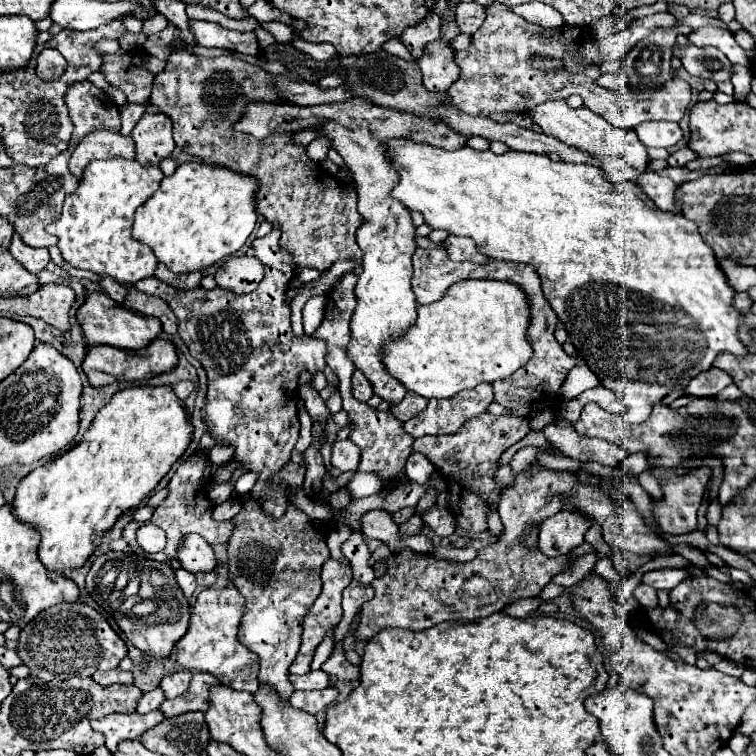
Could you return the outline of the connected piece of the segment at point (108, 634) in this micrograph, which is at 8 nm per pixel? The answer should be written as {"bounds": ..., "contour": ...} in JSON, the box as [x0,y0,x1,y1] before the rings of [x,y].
{"bounds":[16,603,128,681],"contour":[[[60,603],[44,613],[36,615],[22,631],[18,639],[16,653],[20,655],[22,663],[30,669],[32,677],[40,677],[42,681],[52,679],[64,679],[64,677],[92,677],[96,671],[108,671],[116,669],[118,663],[128,655],[124,639],[110,627],[110,623],[92,607],[86,603]]]}

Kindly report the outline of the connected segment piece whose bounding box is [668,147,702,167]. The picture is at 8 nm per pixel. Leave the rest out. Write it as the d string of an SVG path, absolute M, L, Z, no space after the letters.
M688 147L680 149L675 153L672 153L668 158L668 163L673 167L683 167L688 162L694 161L696 159L702 159L700 156L696 155L692 150Z

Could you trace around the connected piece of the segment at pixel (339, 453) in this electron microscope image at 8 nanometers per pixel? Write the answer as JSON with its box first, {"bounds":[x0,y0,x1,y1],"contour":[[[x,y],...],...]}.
{"bounds":[332,441,360,471],"contour":[[[336,441],[332,445],[332,465],[340,471],[356,471],[360,461],[360,449],[352,441]]]}

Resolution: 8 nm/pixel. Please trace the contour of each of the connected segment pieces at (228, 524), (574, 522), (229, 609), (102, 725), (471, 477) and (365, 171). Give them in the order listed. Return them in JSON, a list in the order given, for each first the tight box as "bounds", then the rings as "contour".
[{"bounds":[150,451,234,563],"contour":[[[196,451],[186,461],[180,463],[174,477],[170,479],[168,497],[154,509],[152,519],[150,519],[150,523],[156,523],[158,527],[162,527],[166,531],[166,547],[164,547],[164,551],[152,555],[152,559],[164,561],[164,563],[176,559],[180,541],[190,533],[200,533],[210,545],[216,545],[216,543],[226,545],[226,541],[230,541],[230,537],[234,533],[234,521],[212,521],[214,503],[208,497],[210,487],[204,487],[204,485],[212,483],[212,479],[204,481],[204,469],[208,467],[208,461],[210,461],[208,451]]]},{"bounds":[538,511,590,557],"contour":[[[560,511],[554,517],[546,519],[544,525],[540,525],[540,539],[538,547],[548,557],[560,557],[568,555],[572,549],[576,549],[588,531],[590,523],[584,517],[576,517],[576,513]]]},{"bounds":[172,585,258,693],"contour":[[[230,585],[224,589],[204,589],[192,607],[190,627],[186,635],[174,645],[172,657],[188,671],[212,673],[222,685],[234,687],[236,691],[256,693],[258,689],[258,657],[250,653],[238,639],[238,629],[244,613],[244,597]]]},{"bounds":[92,709,164,755],"contour":[[[156,709],[156,711],[146,713],[146,715],[140,715],[140,713],[132,713],[132,715],[112,713],[112,715],[106,715],[102,719],[92,721],[92,727],[106,737],[106,747],[114,755],[120,741],[140,739],[148,729],[152,729],[154,725],[158,725],[162,721],[164,721],[164,715],[162,715],[162,711]]]},{"bounds":[412,413,528,533],"contour":[[[484,413],[476,419],[464,423],[464,427],[454,435],[418,437],[414,439],[412,453],[424,453],[434,467],[444,475],[450,489],[450,509],[456,517],[456,525],[472,533],[486,531],[486,513],[499,501],[497,482],[494,482],[496,463],[501,455],[528,433],[528,419],[522,417],[494,417]]]},{"bounds":[236,97,468,405],"contour":[[[352,97],[350,101],[344,101],[344,103],[326,103],[326,105],[314,105],[314,107],[248,103],[248,111],[236,123],[236,129],[242,131],[242,133],[250,133],[258,139],[264,139],[264,137],[272,135],[274,131],[292,131],[292,133],[296,133],[304,127],[316,127],[316,125],[324,127],[324,133],[332,139],[332,145],[338,149],[340,157],[350,167],[354,187],[358,191],[358,213],[364,217],[364,223],[360,225],[360,229],[356,233],[356,241],[358,241],[358,247],[362,249],[364,257],[362,257],[362,273],[360,273],[358,285],[356,285],[358,305],[356,305],[356,309],[352,313],[352,321],[350,321],[352,341],[348,343],[348,357],[370,379],[370,383],[374,385],[374,393],[380,395],[382,399],[390,401],[392,405],[396,405],[396,403],[402,401],[406,391],[404,391],[404,385],[400,385],[400,381],[396,381],[388,373],[382,359],[384,359],[384,345],[394,341],[394,339],[400,339],[412,327],[412,323],[416,321],[418,303],[416,303],[416,297],[414,297],[412,285],[410,285],[412,253],[416,251],[416,243],[414,243],[416,225],[412,223],[410,209],[400,205],[390,195],[390,189],[396,187],[396,181],[400,177],[392,169],[392,163],[388,161],[388,151],[386,151],[388,145],[386,143],[390,139],[408,137],[410,141],[416,141],[416,143],[430,143],[430,145],[438,145],[438,147],[444,147],[444,149],[460,149],[468,143],[468,137],[464,137],[462,133],[456,133],[454,129],[448,129],[448,125],[436,125],[436,121],[420,121],[420,117],[408,117],[408,113],[396,113],[394,109],[384,109],[382,105],[372,105],[372,101],[360,101],[360,97]]]}]

